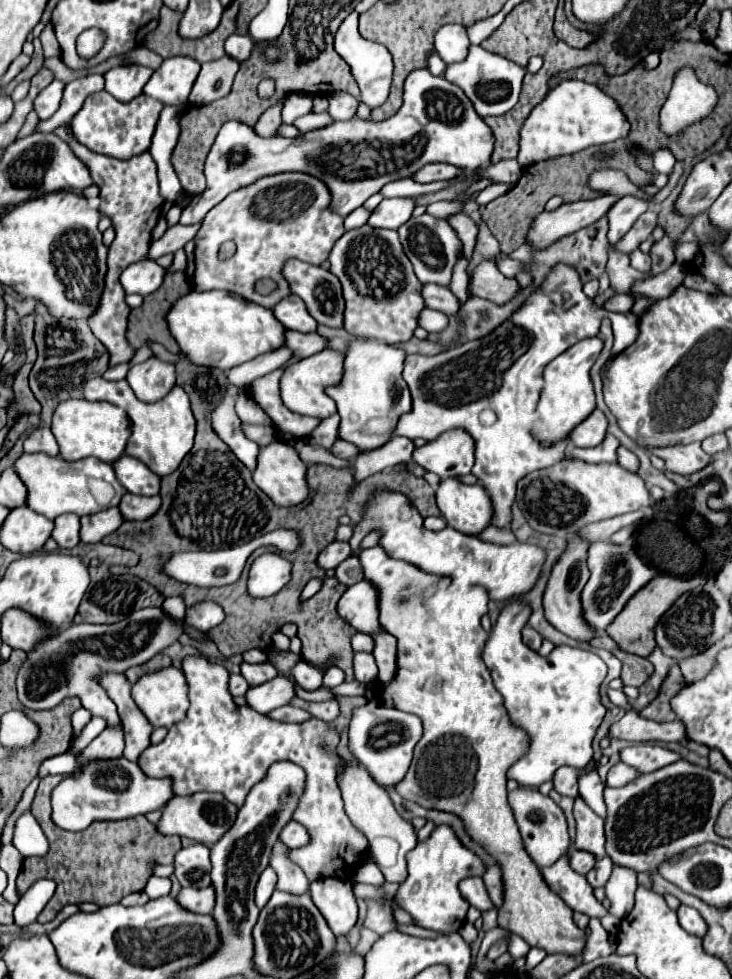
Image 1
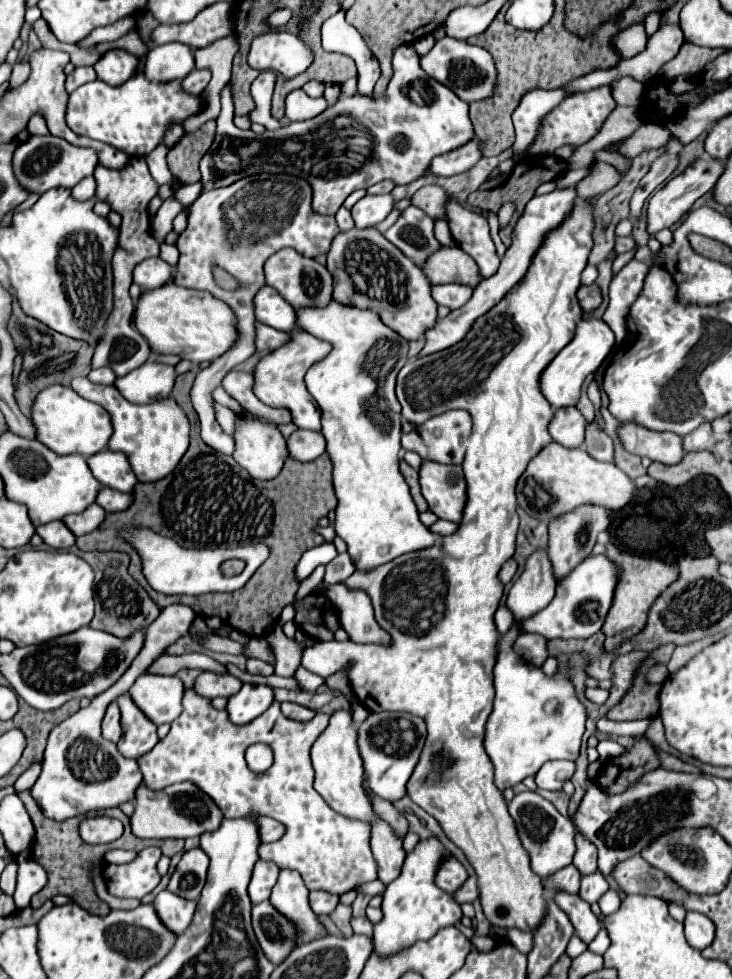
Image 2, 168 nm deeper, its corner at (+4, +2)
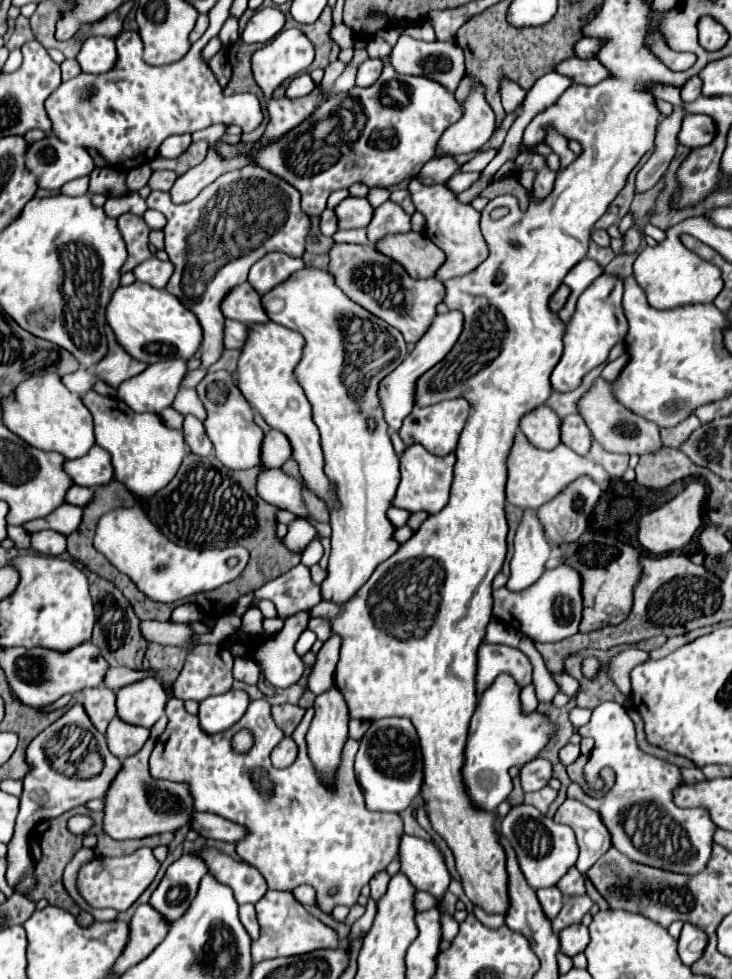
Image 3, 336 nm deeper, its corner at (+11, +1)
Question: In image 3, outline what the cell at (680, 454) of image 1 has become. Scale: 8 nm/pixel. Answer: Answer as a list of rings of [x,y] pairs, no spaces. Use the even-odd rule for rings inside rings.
[[[598,377],[596,383],[592,385],[592,389],[578,401],[578,413],[584,417],[586,425],[590,427],[592,437],[606,451],[612,451],[612,453],[642,455],[642,453],[656,453],[658,449],[662,449],[660,429],[654,423],[644,421],[642,417],[634,415],[626,407],[618,405],[618,401],[614,401],[614,397],[610,395],[610,389],[612,389],[612,383]]]

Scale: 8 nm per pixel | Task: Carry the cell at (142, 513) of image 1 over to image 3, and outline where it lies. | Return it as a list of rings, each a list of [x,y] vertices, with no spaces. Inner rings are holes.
[[[80,485],[70,487],[70,493],[66,495],[66,501],[68,501],[68,503],[72,503],[72,505],[78,505],[78,507],[88,505],[92,499],[94,499],[94,489],[80,487]]]

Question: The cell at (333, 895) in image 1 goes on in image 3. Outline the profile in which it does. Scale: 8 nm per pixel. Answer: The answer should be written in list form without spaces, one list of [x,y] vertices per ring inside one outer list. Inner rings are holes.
[[[300,885],[300,887],[296,887],[296,889],[294,889],[294,897],[296,897],[302,905],[306,905],[306,907],[318,907],[316,891],[314,891],[312,887],[308,887],[308,885]]]

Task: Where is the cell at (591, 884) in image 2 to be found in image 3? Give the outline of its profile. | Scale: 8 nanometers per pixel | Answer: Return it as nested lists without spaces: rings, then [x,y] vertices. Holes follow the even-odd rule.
[[[588,893],[584,895],[574,895],[574,897],[568,897],[564,901],[564,907],[562,911],[558,913],[558,917],[554,917],[552,921],[552,927],[556,933],[560,933],[566,925],[572,925],[572,923],[580,923],[580,919],[584,917],[584,913],[588,913],[592,909],[594,901],[590,899]]]

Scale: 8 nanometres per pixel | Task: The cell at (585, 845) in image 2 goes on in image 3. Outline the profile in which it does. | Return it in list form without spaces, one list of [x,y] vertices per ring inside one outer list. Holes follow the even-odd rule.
[[[574,867],[568,869],[568,873],[562,877],[562,881],[558,881],[558,889],[562,889],[564,897],[572,897],[572,895],[582,895],[586,891],[586,879],[584,875]]]

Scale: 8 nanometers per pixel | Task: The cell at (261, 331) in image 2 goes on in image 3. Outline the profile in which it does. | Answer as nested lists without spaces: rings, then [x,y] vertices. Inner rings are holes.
[[[226,321],[226,333],[224,333],[224,347],[226,349],[242,349],[248,339],[248,325],[242,325],[238,321]]]

